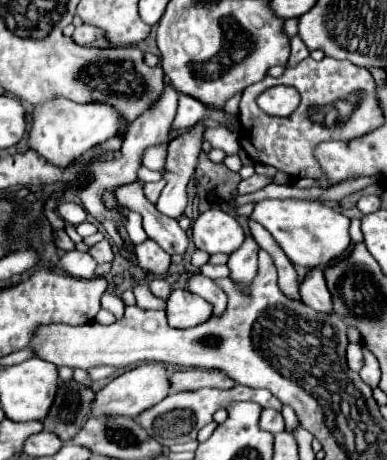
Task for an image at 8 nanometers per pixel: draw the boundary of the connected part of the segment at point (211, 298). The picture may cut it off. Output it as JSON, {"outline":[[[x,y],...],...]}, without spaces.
{"outline":[[[196,275],[190,279],[188,285],[190,285],[188,287],[190,293],[206,299],[214,307],[214,315],[222,315],[222,311],[226,309],[226,295],[212,279],[208,279],[204,275]]]}

